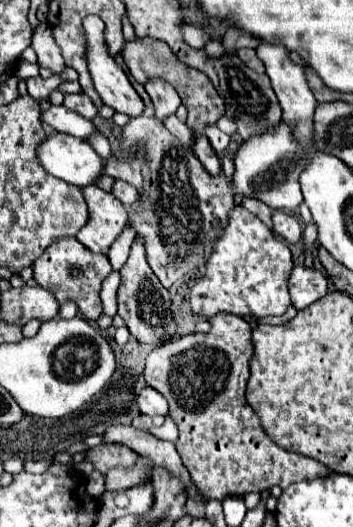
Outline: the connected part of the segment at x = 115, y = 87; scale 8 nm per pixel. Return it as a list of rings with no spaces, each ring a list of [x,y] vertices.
[[[85,17],[83,27],[85,27],[85,33],[87,33],[87,65],[89,65],[89,73],[93,77],[93,83],[95,83],[99,97],[103,99],[105,105],[113,107],[115,111],[137,117],[143,111],[143,101],[137,95],[137,91],[133,89],[133,85],[129,83],[125,71],[115,63],[113,57],[109,57],[109,47],[105,45],[105,37],[103,37],[105,35],[103,21],[99,17]]]

